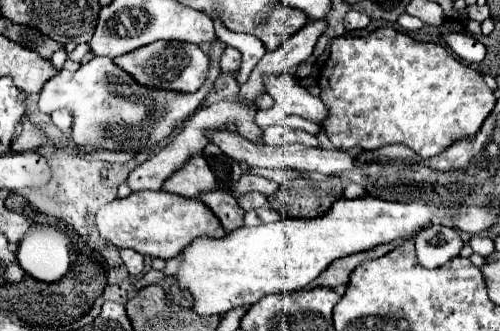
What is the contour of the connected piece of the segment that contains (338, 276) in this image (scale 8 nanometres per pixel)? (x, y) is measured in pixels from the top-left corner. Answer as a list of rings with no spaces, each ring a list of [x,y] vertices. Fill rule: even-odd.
[[[399,241],[385,243],[385,245],[377,245],[377,247],[369,249],[369,251],[359,251],[359,253],[345,255],[345,257],[341,257],[341,259],[335,259],[335,261],[315,279],[315,283],[313,283],[313,285],[309,283],[309,287],[305,287],[305,289],[313,289],[313,287],[317,287],[317,285],[325,285],[325,287],[347,285],[351,271],[353,271],[359,263],[363,263],[363,261],[367,261],[367,259],[377,259],[377,257],[387,255],[397,243],[399,243]]]

